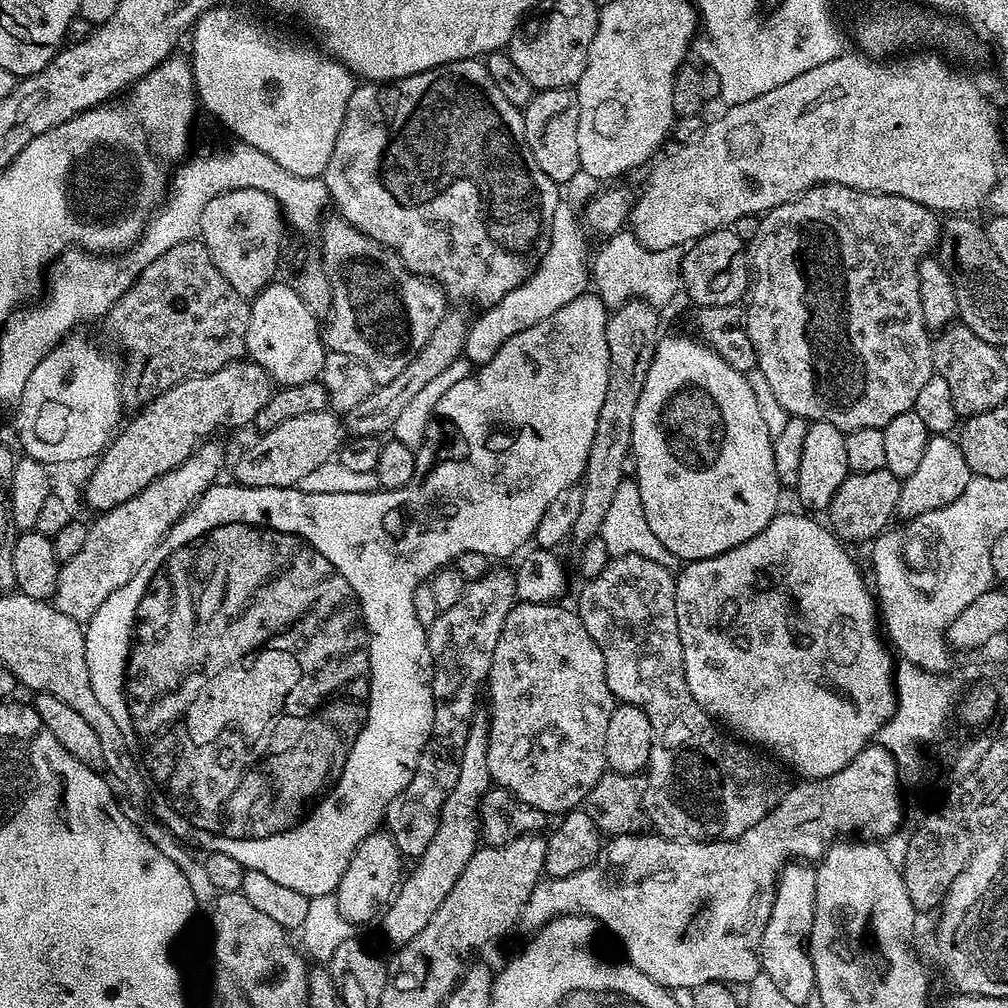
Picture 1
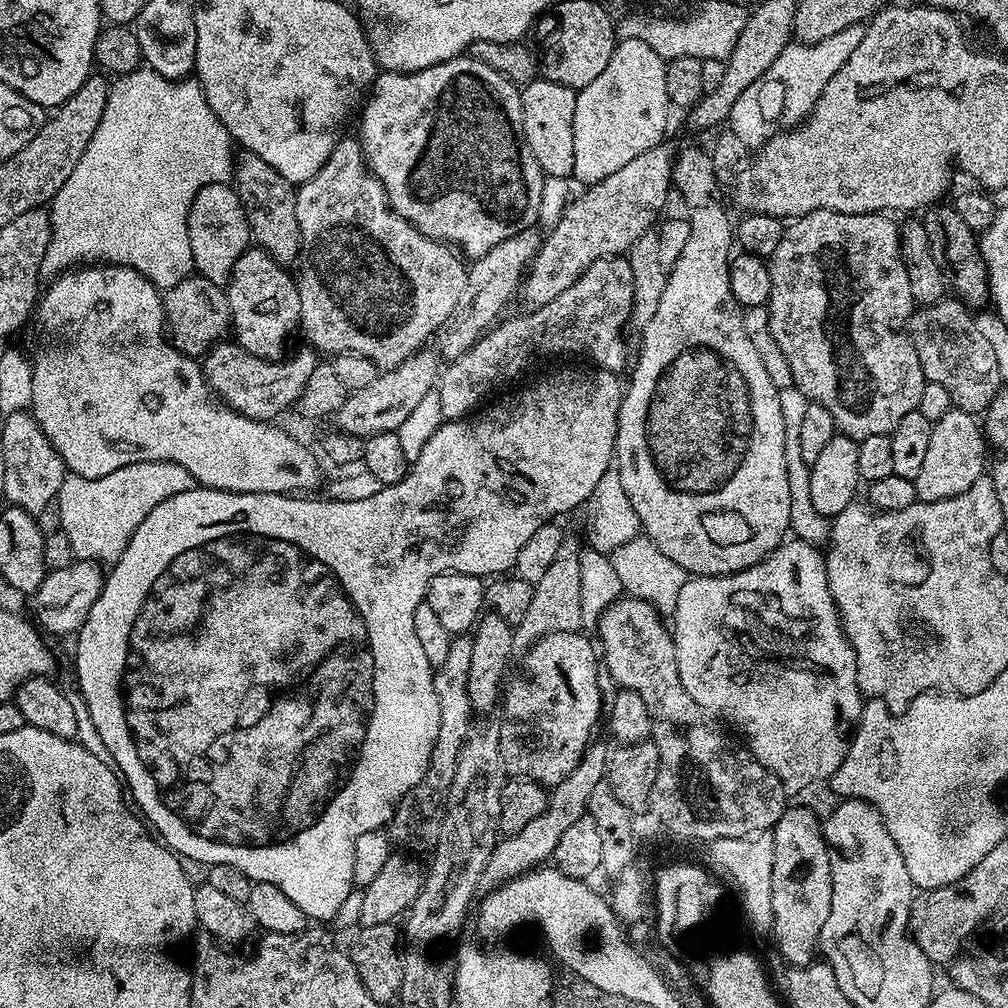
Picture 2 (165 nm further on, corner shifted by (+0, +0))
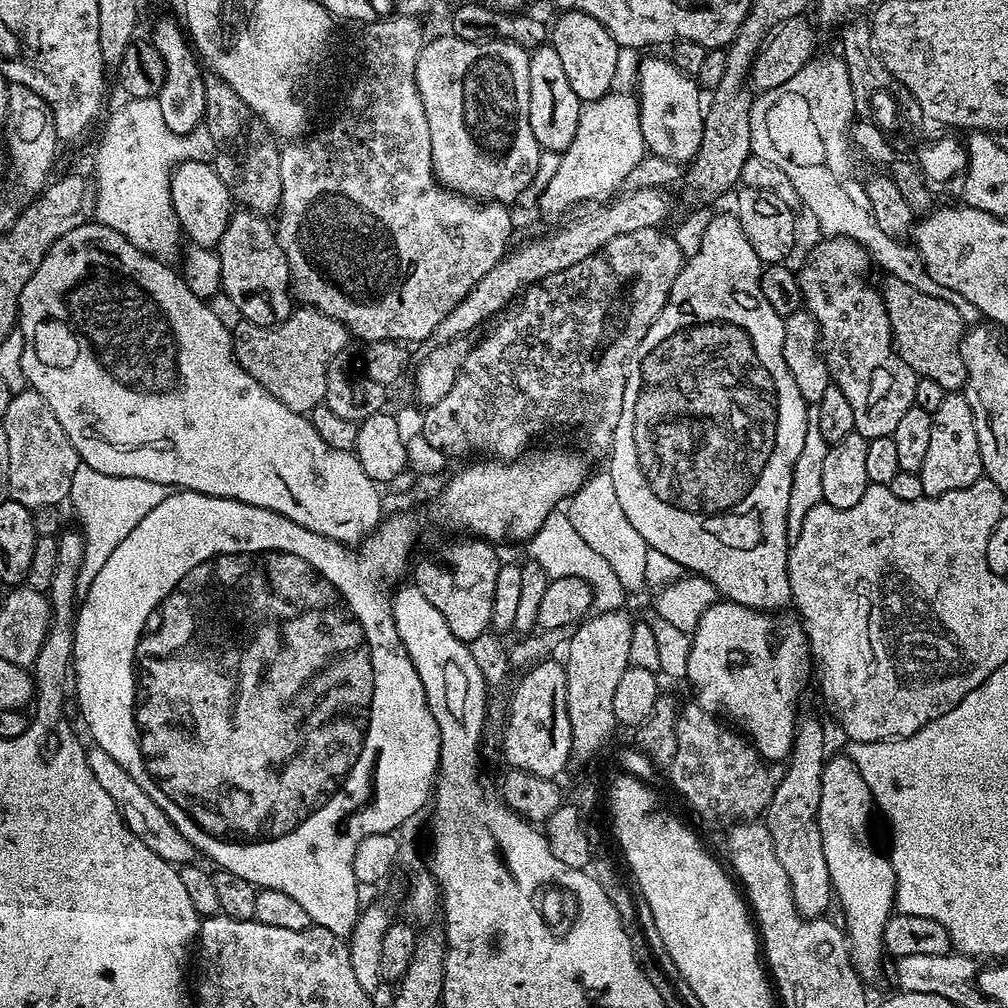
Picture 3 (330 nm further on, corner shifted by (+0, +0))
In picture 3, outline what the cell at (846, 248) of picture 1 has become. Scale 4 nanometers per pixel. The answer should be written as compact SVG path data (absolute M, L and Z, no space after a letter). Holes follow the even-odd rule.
M828 236L821 244L813 246L808 261L798 268L798 279L803 307L811 312L820 327L820 342L828 362L828 372L832 375L832 383L840 387L842 394L846 394L846 402L850 402L850 410L854 410L854 431L870 441L891 436L902 414L913 408L918 377L916 371L906 366L906 362L902 362L896 352L890 318L886 314L884 300L880 297L880 288L864 277L868 268L870 257L862 244L851 240L849 236Z

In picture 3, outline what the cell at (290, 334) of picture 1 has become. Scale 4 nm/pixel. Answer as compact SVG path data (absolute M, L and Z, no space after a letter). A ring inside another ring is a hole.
M247 210L233 211L226 232L220 239L218 255L221 262L220 287L223 295L228 295L229 302L240 311L239 315L243 319L269 328L271 324L281 324L294 311L294 297L288 278L286 254L278 242L273 225L265 217Z

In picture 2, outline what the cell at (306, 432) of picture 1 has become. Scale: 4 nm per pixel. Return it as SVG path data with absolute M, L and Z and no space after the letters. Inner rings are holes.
M435 351L415 352L410 358L406 358L406 362L377 374L370 386L362 386L362 390L353 392L344 399L334 417L335 427L339 431L365 438L383 432L395 432L402 426L402 422L406 422L418 402L422 402L422 398L437 387L441 371L442 361Z

